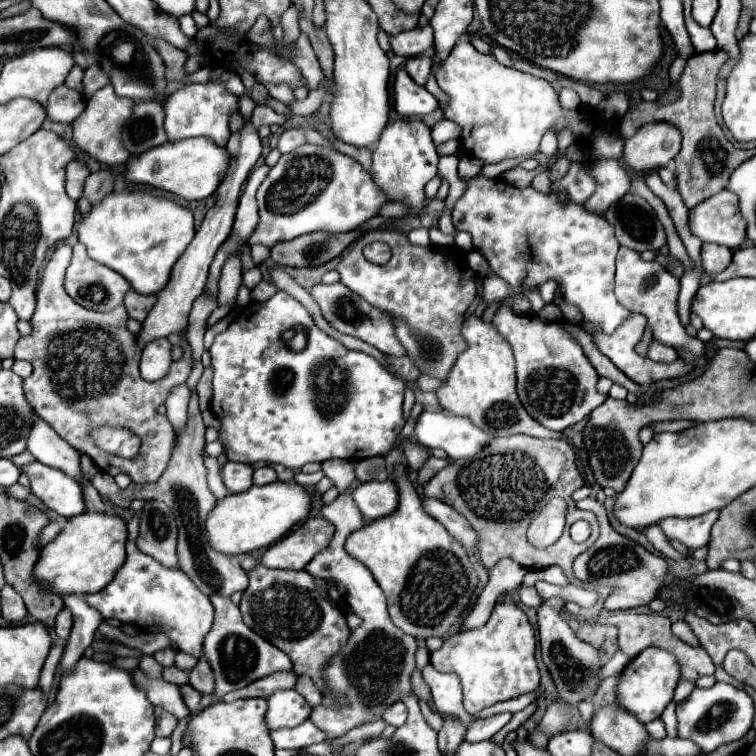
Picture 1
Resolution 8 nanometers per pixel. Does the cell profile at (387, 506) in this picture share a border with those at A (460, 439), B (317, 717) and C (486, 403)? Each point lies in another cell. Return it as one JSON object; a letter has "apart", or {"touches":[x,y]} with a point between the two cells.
{"A":"apart","B":{"touches":[355,502]},"C":"apart"}

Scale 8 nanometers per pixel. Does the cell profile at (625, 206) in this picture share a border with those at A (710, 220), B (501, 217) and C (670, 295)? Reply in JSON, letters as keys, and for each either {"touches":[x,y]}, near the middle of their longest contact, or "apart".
{"A":"apart","B":{"touches":[613,230]},"C":{"touches":[630,249]}}

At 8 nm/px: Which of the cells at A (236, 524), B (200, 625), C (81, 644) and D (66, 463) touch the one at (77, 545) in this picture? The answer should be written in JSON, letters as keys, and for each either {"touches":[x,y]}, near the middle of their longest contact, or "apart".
{"A":"apart","B":{"touches":[119,568]},"C":{"touches":[72,593]},"D":"apart"}

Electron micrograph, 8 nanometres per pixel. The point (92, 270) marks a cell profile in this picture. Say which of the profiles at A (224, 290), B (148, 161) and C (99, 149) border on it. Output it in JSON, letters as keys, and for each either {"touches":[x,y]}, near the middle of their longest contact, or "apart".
{"A":"apart","B":"apart","C":"apart"}

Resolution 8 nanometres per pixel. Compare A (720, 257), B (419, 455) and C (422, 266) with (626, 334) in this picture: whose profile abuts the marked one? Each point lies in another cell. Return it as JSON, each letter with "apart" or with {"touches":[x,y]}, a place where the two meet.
{"A":"apart","B":"apart","C":"apart"}

